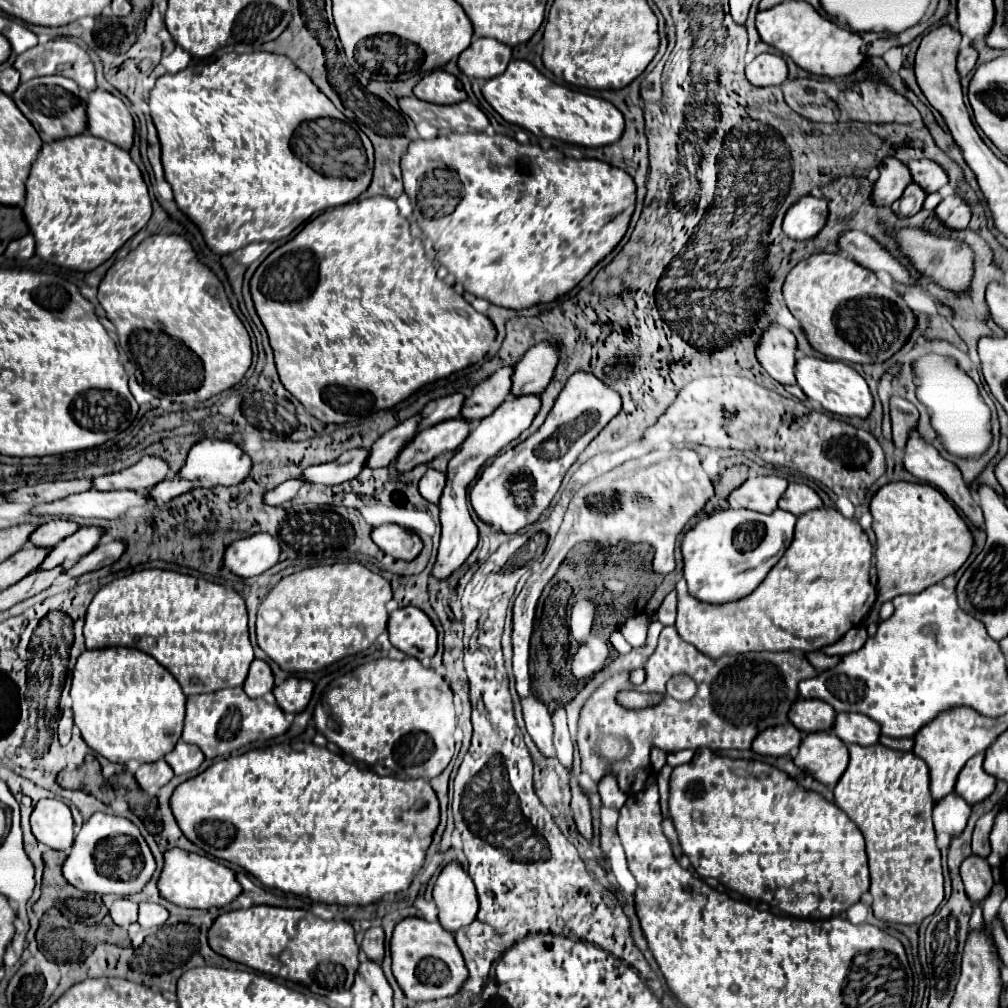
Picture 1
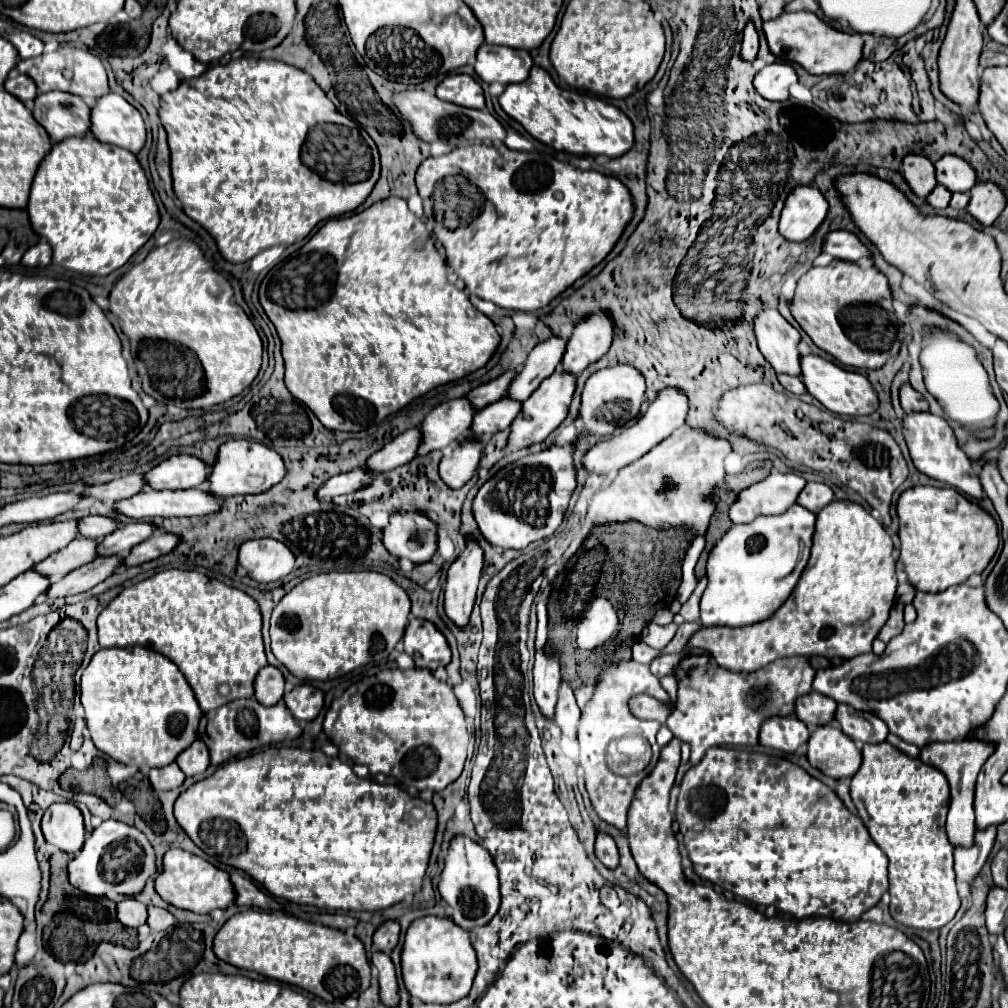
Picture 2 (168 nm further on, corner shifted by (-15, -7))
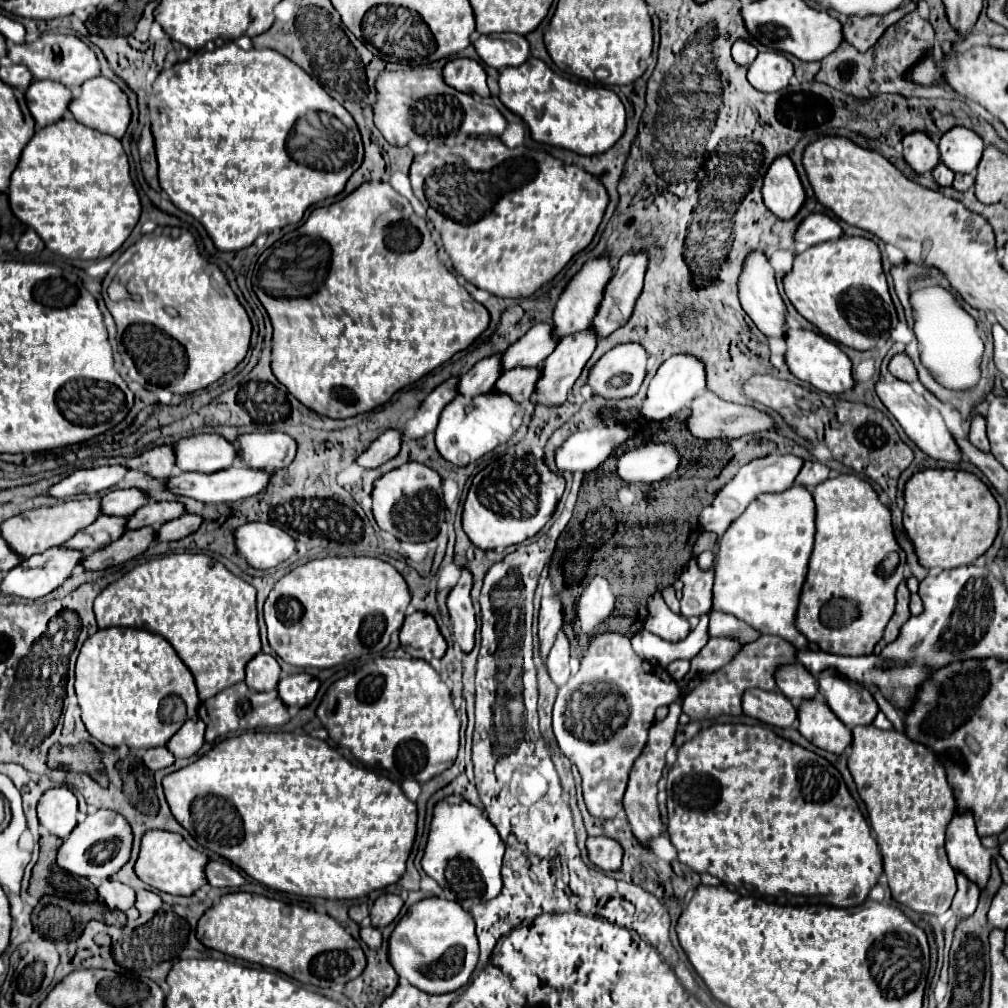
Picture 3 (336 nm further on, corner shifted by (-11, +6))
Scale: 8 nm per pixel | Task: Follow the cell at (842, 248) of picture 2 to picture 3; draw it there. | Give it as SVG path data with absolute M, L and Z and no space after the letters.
M809 213L795 229L795 243L805 245L805 247L813 247L817 243L823 241L831 241L831 239L839 239L843 235L841 227L837 225L837 221L833 221L831 217L823 215L823 213Z

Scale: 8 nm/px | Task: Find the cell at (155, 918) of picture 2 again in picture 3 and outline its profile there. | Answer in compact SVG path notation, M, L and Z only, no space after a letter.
M139 889L139 891L135 891L135 907L139 909L139 913L145 913L145 911L157 911L161 905L163 905L163 901L161 901L161 897L157 895L157 893L153 893L153 891L145 891L145 889Z

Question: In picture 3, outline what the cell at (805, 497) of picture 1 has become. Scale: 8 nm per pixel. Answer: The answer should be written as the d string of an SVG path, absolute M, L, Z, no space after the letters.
M805 461L805 465L799 471L795 483L803 485L803 487L809 487L809 491L811 491L815 485L825 481L829 475L831 475L831 469L827 465L819 463L819 461Z

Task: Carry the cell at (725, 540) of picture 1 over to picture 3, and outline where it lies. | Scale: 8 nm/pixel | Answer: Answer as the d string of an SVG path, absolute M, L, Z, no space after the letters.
M793 485L783 493L761 493L747 509L731 523L719 543L719 559L715 565L713 609L727 611L745 623L751 623L763 635L777 635L789 639L797 649L807 649L807 639L795 627L795 613L799 605L801 587L807 575L809 557L815 541L815 503L807 487Z

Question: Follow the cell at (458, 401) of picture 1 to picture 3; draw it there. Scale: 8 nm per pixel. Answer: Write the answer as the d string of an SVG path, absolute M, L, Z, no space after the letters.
M535 323L507 349L507 355L503 355L503 367L505 371L511 367L535 367L555 351L557 343L559 339L555 337L553 323Z

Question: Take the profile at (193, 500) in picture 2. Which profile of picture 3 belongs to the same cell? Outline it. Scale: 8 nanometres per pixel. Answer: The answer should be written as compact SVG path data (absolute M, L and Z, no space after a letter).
M229 467L229 469L221 469L221 471L215 471L215 473L179 473L175 477L171 477L169 481L169 489L173 493L179 493L179 495L185 495L185 497L193 497L197 501L203 501L203 503L233 503L233 501L239 501L239 499L245 499L245 497L253 497L257 493L261 493L263 489L267 489L269 481L271 481L271 475L269 471L263 471L263 469L253 469L253 467Z

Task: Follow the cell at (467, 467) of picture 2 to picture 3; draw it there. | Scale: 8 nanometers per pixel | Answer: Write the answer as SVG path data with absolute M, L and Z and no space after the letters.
M487 391L483 395L475 395L471 399L471 403L475 405L475 411L465 413L465 397L457 395L441 413L437 431L435 431L435 443L439 453L451 461L457 467L465 467L477 459L481 459L485 453L493 451L495 447L501 445L501 437L507 439L515 433L513 427L513 417L519 411L519 403L511 399L511 395L507 393L495 393L495 391Z

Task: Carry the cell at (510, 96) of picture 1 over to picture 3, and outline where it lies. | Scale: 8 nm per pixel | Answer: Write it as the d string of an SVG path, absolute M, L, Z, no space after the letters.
M529 57L519 67L505 67L499 77L499 89L501 103L525 121L537 143L563 147L579 155L599 155L623 135L625 107L615 91L603 85L569 81L553 73L541 59Z

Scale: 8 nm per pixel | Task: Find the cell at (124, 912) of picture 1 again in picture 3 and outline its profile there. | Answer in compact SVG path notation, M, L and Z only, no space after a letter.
M107 879L103 881L99 887L97 887L97 893L99 897L113 909L119 909L119 911L125 911L129 907L133 907L135 903L135 891L129 887L129 885L123 885L119 881L113 881L113 879Z

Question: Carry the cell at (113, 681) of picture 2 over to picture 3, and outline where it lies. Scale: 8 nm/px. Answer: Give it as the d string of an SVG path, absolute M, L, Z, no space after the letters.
M111 627L93 633L77 657L75 691L87 731L109 747L161 747L199 707L191 671L167 639L147 629Z

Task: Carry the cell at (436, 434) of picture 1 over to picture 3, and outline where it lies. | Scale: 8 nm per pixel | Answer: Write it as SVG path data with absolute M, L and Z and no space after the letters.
M537 365L537 367L513 367L499 377L495 391L511 391L511 395L515 395L515 401L523 403L533 395L539 379L541 379L541 365Z

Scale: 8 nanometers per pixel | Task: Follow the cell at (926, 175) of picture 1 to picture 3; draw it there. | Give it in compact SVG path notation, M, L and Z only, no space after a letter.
M953 127L939 141L941 159L955 173L973 173L979 165L983 149L983 139L967 127Z

